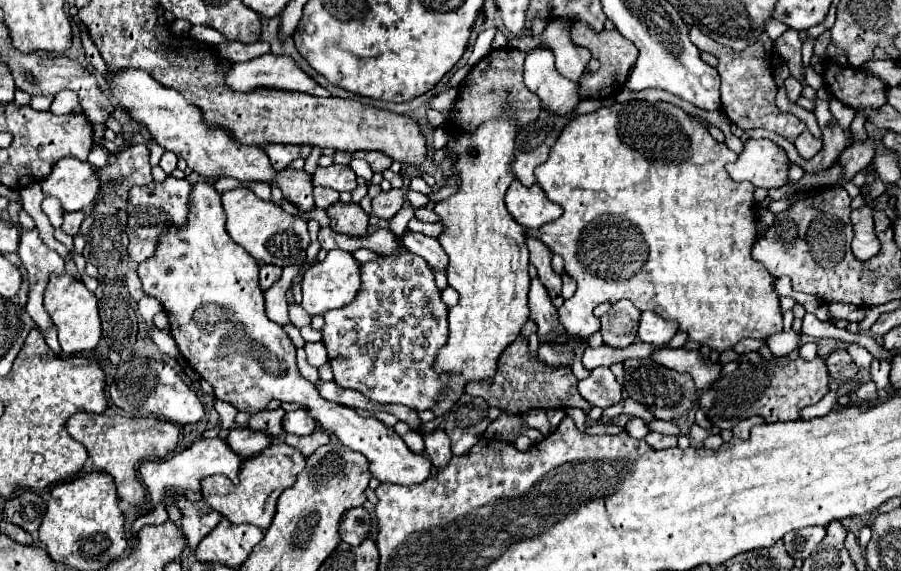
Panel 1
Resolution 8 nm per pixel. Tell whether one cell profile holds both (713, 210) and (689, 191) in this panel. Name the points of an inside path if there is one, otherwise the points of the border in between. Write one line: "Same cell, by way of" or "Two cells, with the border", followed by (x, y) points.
Same cell, by way of (700, 201)

